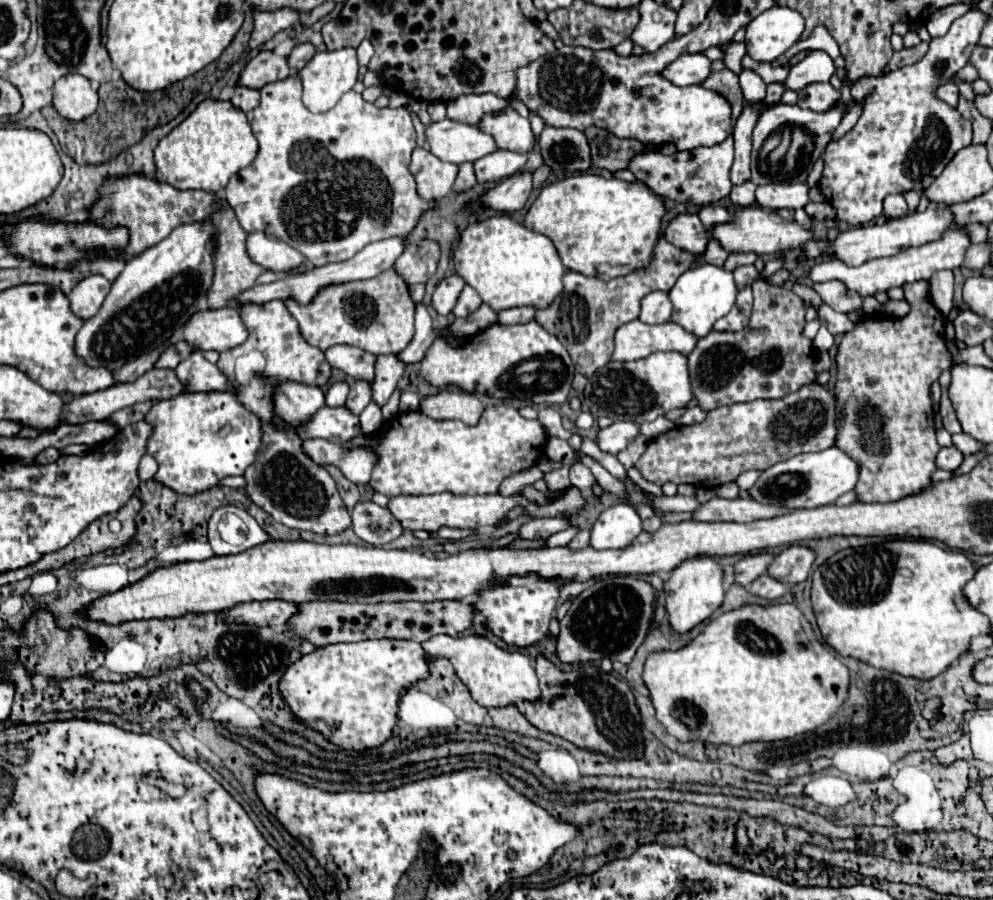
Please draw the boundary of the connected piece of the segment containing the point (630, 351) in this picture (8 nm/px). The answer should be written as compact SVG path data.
M632 320L628 324L622 324L616 330L614 336L614 352L612 360L640 360L646 358L652 352L680 352L688 356L692 348L696 346L698 338L684 332L678 324L666 322L666 324L644 324L640 320Z

